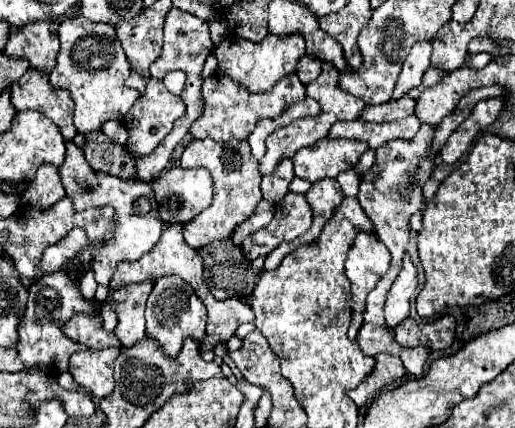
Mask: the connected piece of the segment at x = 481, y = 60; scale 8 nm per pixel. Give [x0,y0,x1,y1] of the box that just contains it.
[465,53,493,69]

